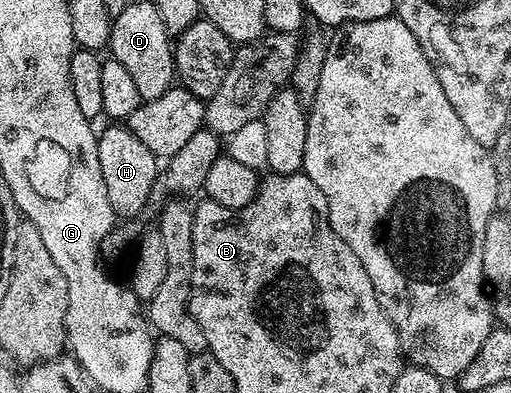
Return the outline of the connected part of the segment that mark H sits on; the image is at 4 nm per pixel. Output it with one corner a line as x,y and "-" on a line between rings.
106,125
98,135
100,173
104,173
104,185
108,188
108,201
115,216
136,215
150,199
150,193
160,177
160,160
157,155
125,125

